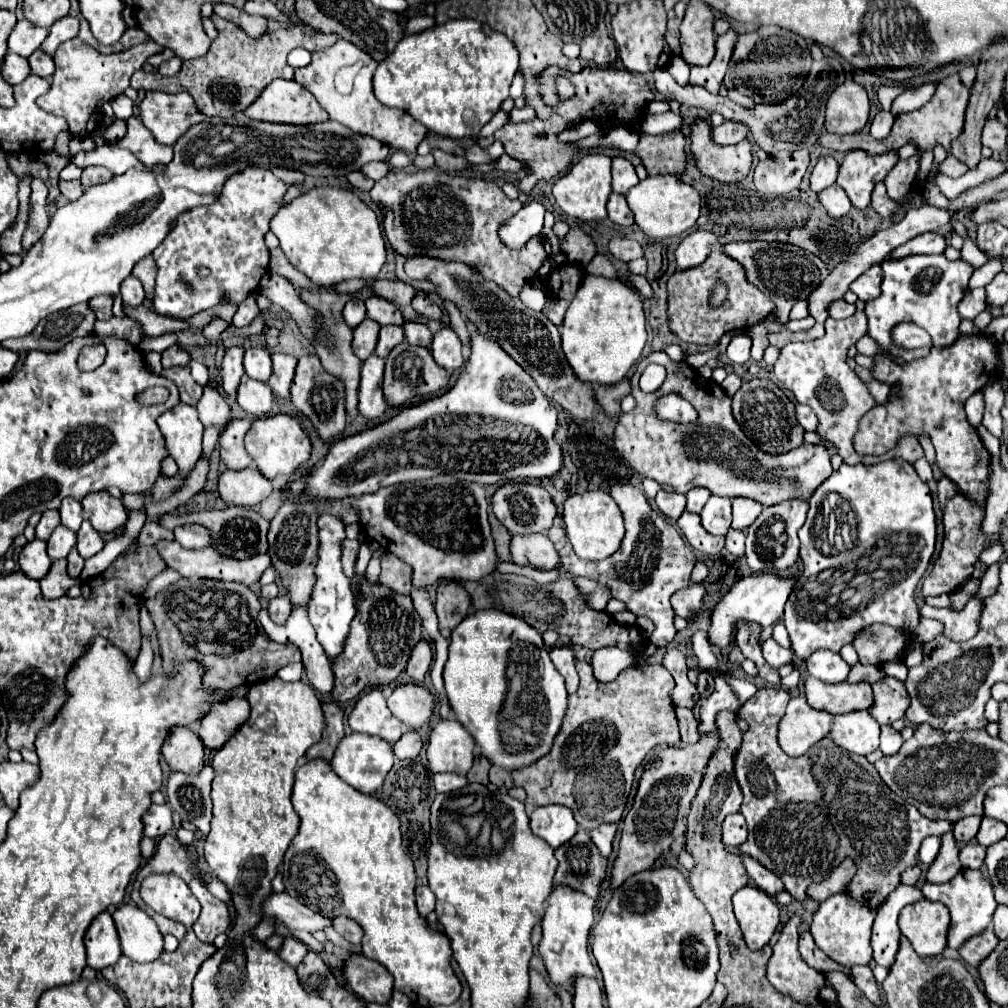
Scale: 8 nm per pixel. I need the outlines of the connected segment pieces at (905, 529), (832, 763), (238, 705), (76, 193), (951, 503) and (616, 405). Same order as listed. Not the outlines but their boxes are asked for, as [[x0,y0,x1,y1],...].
[[783,460,937,658],[735,686,953,914],[199,686,249,750],[59,180,83,200],[923,494,985,596],[595,380,631,418]]

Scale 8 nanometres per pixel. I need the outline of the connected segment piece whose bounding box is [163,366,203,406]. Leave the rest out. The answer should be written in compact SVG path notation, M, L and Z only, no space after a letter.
M183 366L181 370L177 370L177 368L163 370L163 376L175 382L180 392L181 402L191 404L191 406L195 406L195 404L199 402L201 392L203 392L203 386L197 384L197 382L191 378L191 372L189 372L187 366Z

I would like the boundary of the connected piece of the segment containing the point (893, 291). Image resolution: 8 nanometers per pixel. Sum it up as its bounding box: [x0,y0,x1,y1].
[865,254,973,362]

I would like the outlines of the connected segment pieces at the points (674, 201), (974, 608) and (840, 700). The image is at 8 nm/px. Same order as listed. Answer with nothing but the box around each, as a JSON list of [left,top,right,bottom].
[[627,174,701,238],[921,600,983,642],[805,676,873,716]]

